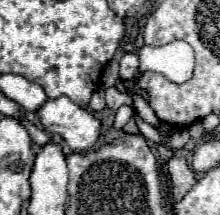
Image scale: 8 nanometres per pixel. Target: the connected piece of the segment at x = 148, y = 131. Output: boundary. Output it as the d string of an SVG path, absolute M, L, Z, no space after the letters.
M134 117L134 119L136 119L136 123L138 123L140 133L142 133L146 139L150 139L150 141L154 141L154 143L162 143L162 137L160 137L160 133L156 131L156 127L152 127L152 125L144 123L140 117Z

